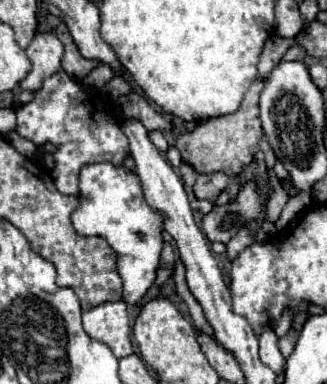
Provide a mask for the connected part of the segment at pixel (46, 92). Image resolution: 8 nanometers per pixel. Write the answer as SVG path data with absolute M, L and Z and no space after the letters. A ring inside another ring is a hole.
M64 71L48 77L42 89L34 93L34 99L18 107L18 133L36 145L44 145L48 141L56 143L52 179L56 189L66 195L78 195L78 173L82 165L100 161L122 165L124 157L128 155L128 139L120 123L116 123L106 109L98 107L96 93L92 95L82 89L82 85Z

